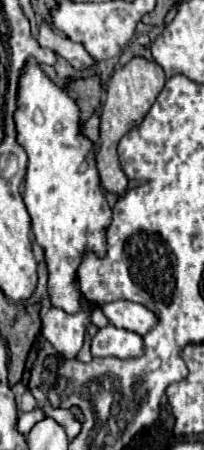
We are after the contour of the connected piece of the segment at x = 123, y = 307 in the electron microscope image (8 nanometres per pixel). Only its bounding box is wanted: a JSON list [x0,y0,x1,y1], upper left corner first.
[102,300,158,336]

